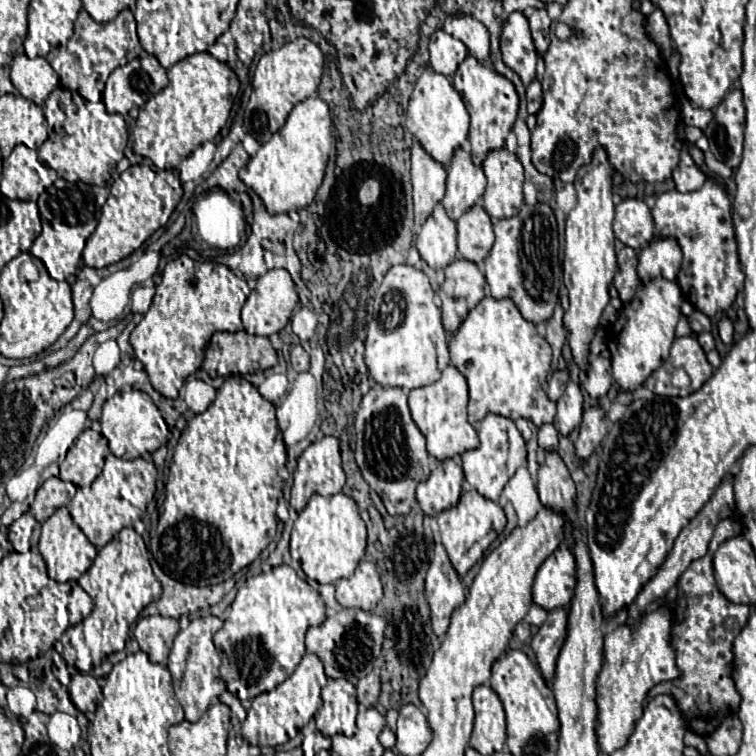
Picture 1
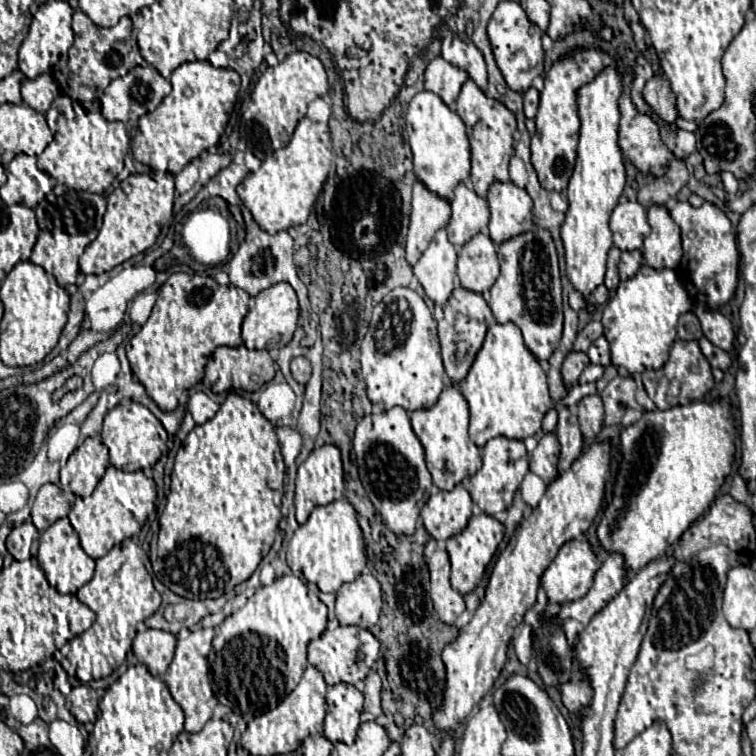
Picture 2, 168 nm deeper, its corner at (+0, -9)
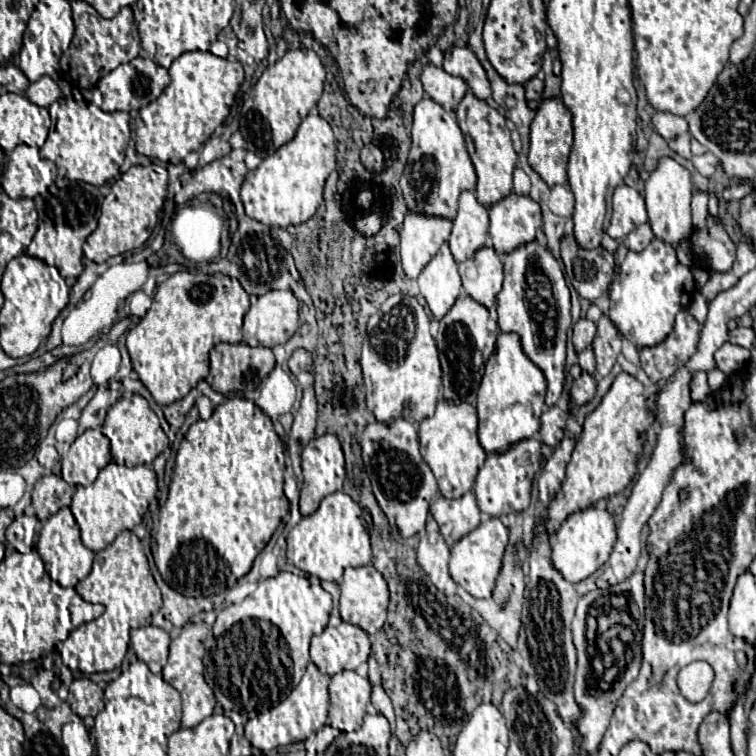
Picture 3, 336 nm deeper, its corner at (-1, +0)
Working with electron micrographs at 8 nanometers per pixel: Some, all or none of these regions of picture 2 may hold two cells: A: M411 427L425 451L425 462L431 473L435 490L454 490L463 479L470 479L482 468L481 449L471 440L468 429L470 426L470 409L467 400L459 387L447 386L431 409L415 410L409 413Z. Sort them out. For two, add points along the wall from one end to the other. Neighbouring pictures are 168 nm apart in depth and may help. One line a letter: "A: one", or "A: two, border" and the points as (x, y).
A: one

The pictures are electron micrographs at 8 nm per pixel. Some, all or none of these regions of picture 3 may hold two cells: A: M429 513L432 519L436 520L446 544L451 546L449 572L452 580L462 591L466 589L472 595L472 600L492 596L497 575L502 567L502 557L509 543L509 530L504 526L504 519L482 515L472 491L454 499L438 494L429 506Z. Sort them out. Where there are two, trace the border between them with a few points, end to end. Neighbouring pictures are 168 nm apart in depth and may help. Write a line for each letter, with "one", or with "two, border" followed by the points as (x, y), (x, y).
A: two, border (482, 515), (480, 522), (472, 530), (463, 534), (450, 545)

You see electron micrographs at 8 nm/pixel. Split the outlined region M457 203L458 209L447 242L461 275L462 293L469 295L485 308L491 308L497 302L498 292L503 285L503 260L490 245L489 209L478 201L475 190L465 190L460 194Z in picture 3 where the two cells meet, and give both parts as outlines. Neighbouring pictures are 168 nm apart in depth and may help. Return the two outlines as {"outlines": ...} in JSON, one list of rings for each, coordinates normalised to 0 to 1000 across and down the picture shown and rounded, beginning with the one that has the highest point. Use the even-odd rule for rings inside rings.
{"outlines":[[[[615,251],[604,269],[606,276],[591,320],[601,344],[611,347],[632,329],[648,324],[647,276],[632,266],[628,251]]],[[[649,324],[632,329],[624,340],[604,347],[611,388],[649,407],[665,377],[665,344]]]]}

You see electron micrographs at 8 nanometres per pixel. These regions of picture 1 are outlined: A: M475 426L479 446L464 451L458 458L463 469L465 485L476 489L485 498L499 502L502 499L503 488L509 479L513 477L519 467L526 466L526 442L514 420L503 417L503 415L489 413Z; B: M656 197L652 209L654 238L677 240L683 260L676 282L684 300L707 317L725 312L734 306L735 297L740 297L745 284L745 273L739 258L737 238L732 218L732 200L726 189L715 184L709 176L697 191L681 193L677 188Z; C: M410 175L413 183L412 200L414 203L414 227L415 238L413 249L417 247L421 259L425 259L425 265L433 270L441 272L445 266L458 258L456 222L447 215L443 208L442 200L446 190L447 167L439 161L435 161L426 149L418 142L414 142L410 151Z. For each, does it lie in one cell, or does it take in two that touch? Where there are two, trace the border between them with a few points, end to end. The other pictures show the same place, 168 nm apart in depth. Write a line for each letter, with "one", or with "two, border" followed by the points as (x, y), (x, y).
A: one
B: one
C: two, border (441, 202), (437, 202), (432, 207), (418, 229)

